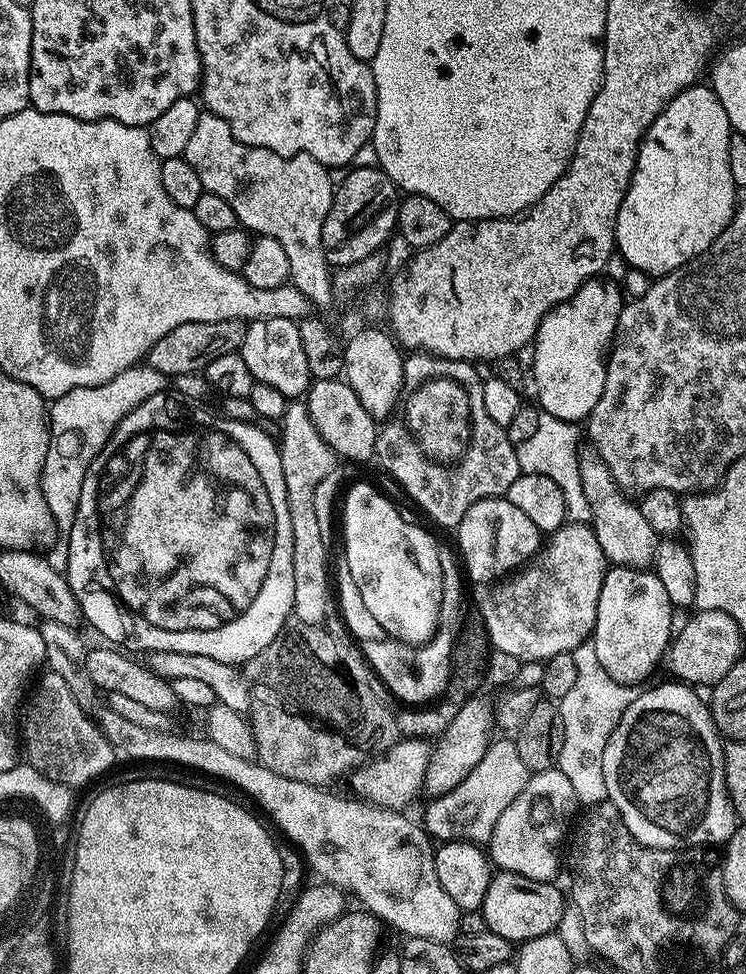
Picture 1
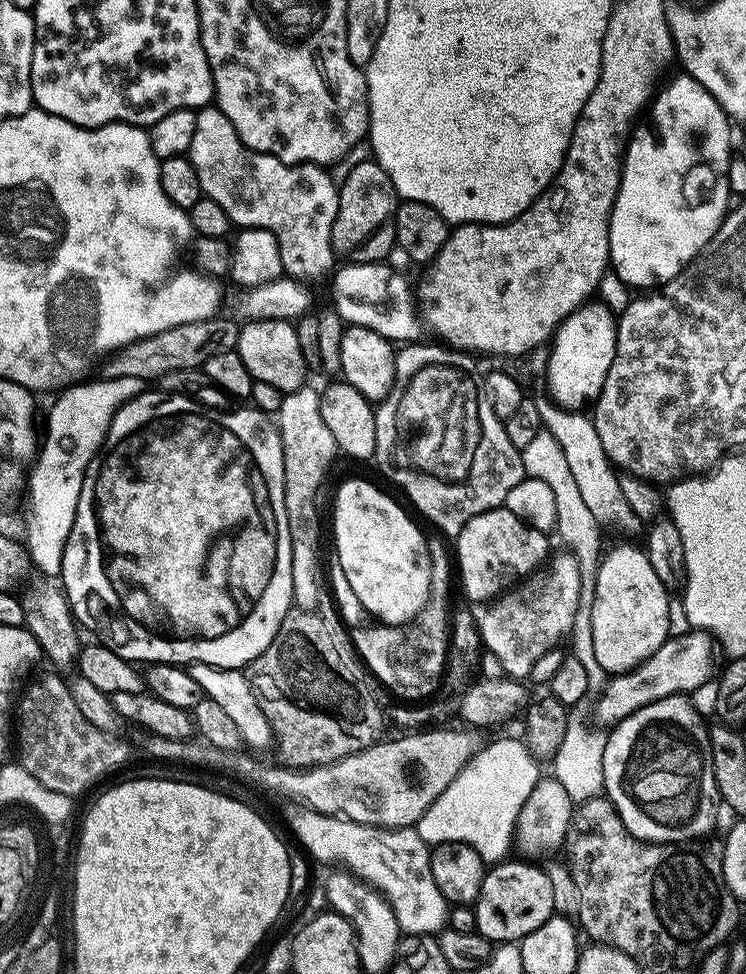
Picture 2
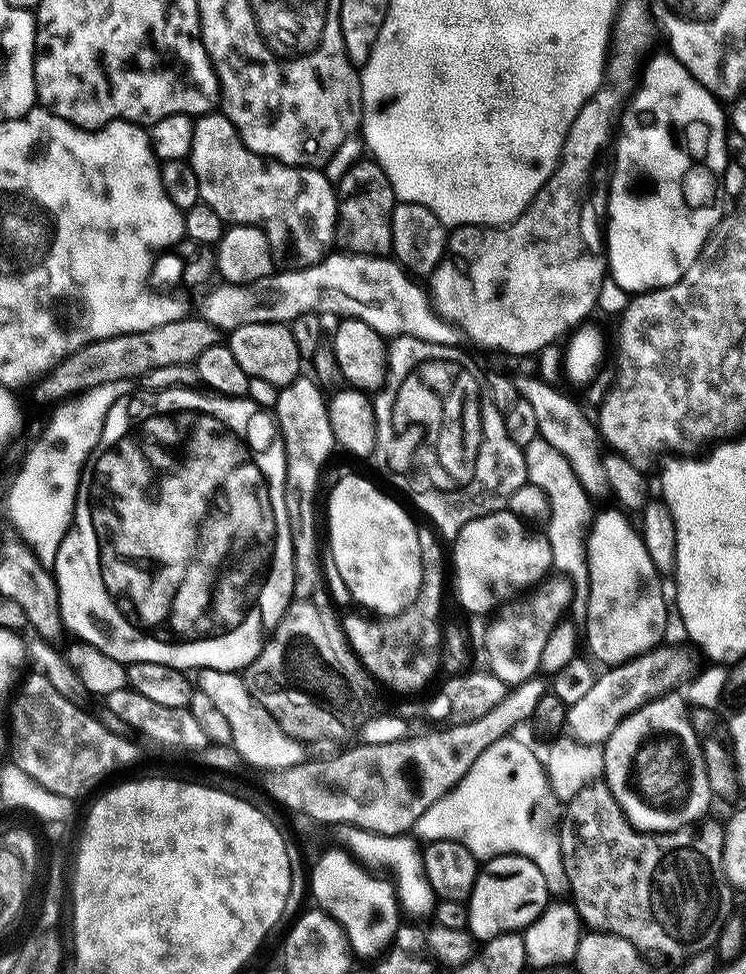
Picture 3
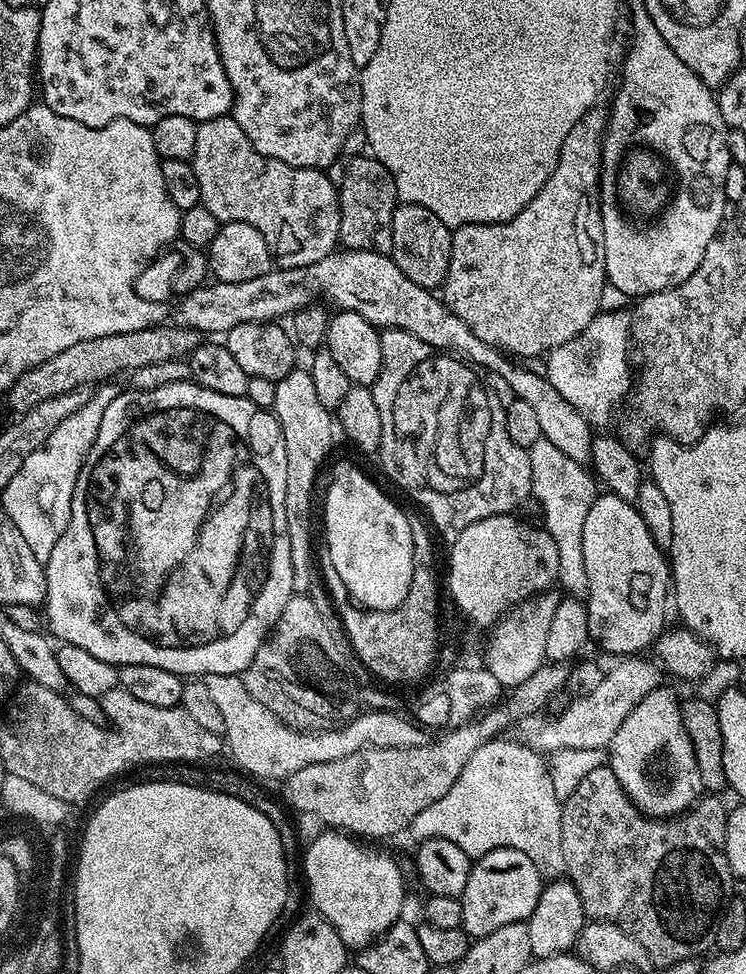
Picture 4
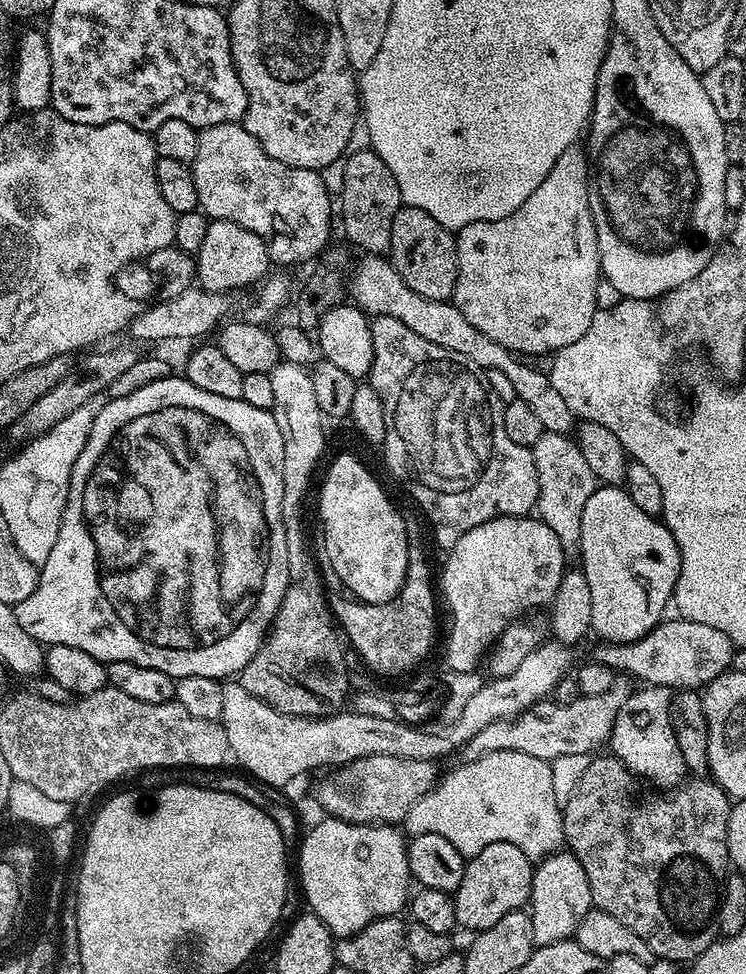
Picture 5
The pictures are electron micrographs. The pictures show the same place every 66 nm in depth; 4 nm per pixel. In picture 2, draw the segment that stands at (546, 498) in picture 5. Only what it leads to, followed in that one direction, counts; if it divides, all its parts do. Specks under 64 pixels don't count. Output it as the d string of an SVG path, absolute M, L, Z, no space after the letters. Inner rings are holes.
M541 430L536 438L531 439L526 447L521 451L520 457L524 463L525 473L534 479L541 479L550 486L554 492L554 499L557 506L557 520L554 529L555 535L560 535L566 543L570 544L574 549L574 555L580 562L580 577L582 578L582 586L584 587L580 592L580 602L578 604L578 614L574 618L574 627L570 633L570 641L572 640L572 648L570 654L582 662L582 666L586 668L590 685L600 686L605 683L606 674L602 670L602 666L598 666L598 658L594 658L594 630L592 629L592 607L594 606L594 594L596 593L596 572L600 568L600 561L602 559L602 551L600 552L600 535L602 529L600 523L594 518L594 514L590 514L590 510L586 507L586 502L582 499L582 494L578 491L578 486L574 482L573 476L570 475L570 466L566 462L566 454L562 450L562 446L558 438L554 438L554 434L547 430Z

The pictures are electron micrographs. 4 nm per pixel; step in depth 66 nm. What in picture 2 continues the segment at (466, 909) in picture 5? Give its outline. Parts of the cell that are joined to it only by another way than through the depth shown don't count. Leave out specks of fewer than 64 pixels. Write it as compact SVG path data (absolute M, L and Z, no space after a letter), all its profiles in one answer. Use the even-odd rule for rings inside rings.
M519 859L512 860L509 864L496 862L484 873L482 890L475 902L476 931L493 942L518 942L526 934L538 930L542 922L546 922L554 915L554 886L550 886L550 878L543 867L535 868L535 863L521 862Z

